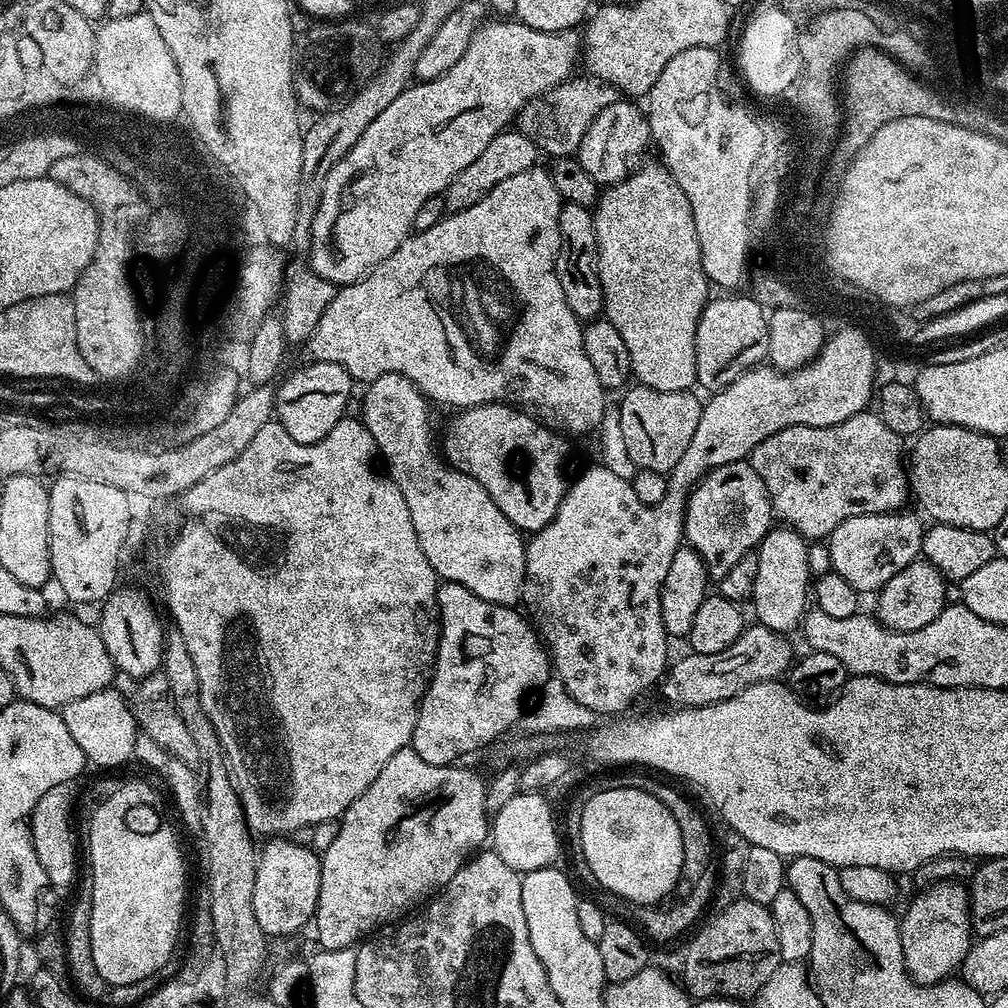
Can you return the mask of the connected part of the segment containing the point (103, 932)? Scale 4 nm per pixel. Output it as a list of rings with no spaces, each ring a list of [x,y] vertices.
[[[128,780],[125,784],[121,783],[102,802],[102,806],[91,809],[90,816],[92,821],[88,824],[88,864],[92,867],[92,905],[90,906],[90,954],[94,958],[94,970],[112,988],[121,988],[127,984],[145,983],[151,976],[163,973],[164,967],[173,959],[172,951],[176,948],[176,939],[181,939],[180,923],[185,923],[186,910],[184,914],[184,856],[180,853],[180,844],[176,841],[176,832],[163,820],[160,815],[164,808],[160,805],[160,796],[148,784],[143,784],[140,780]]]

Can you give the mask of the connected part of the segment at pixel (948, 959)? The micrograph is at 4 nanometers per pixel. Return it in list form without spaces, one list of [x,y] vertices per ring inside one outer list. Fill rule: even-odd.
[[[944,880],[920,892],[908,904],[900,922],[900,949],[909,976],[918,984],[939,984],[961,967],[974,943],[972,916],[968,913],[968,888]]]

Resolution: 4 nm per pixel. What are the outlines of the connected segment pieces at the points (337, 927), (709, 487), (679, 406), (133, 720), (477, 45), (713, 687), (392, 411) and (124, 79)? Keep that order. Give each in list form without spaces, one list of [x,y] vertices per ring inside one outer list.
[[[409,746],[398,750],[398,754],[394,754],[394,758],[390,758],[390,762],[386,762],[386,766],[382,766],[382,774],[378,774],[378,778],[374,778],[374,782],[370,782],[370,786],[366,786],[366,790],[362,790],[362,794],[358,794],[358,798],[354,798],[354,802],[350,802],[350,806],[344,811],[344,815],[339,817],[340,829],[337,830],[336,837],[329,842],[328,849],[322,852],[320,856],[322,878],[318,890],[318,906],[316,907],[314,925],[316,924],[316,940],[320,943],[319,947],[323,951],[333,952],[343,948],[352,948],[353,945],[363,941],[369,934],[383,929],[387,925],[384,924],[387,920],[393,919],[392,921],[395,921],[397,918],[403,917],[409,911],[407,908],[411,904],[417,903],[416,905],[419,905],[425,898],[431,897],[441,888],[446,887],[450,878],[454,878],[454,874],[458,874],[460,867],[469,860],[473,853],[485,847],[490,836],[490,813],[486,806],[488,785],[485,777],[480,777],[474,769],[460,767],[464,766],[457,766],[456,764],[434,766],[430,762],[422,762],[422,758],[418,758],[415,750]]]
[[[739,460],[726,466],[718,466],[693,488],[684,510],[684,540],[707,564],[709,577],[718,582],[733,568],[738,558],[742,558],[759,545],[760,539],[773,524],[772,503],[762,478],[753,470],[751,463]]]
[[[643,386],[635,387],[629,387],[623,393],[625,396],[618,405],[622,439],[626,441],[626,454],[630,454],[637,469],[646,468],[655,472],[671,473],[672,468],[678,466],[678,458],[686,454],[686,446],[690,446],[694,430],[698,430],[702,400],[699,400],[692,390],[667,392]]]
[[[115,687],[103,688],[86,698],[74,698],[74,702],[63,705],[62,715],[66,730],[82,750],[89,765],[97,764],[100,768],[116,768],[127,760],[133,759],[132,751],[138,735],[138,719],[123,691],[116,692]]]
[[[500,18],[497,20],[500,20],[497,24],[485,23],[477,31],[471,42],[466,46],[466,54],[462,54],[462,58],[458,58],[458,62],[454,62],[454,66],[450,66],[448,72],[443,72],[433,80],[413,83],[405,89],[400,97],[394,99],[390,106],[386,107],[386,110],[382,110],[382,114],[378,114],[378,118],[374,118],[374,122],[363,125],[360,136],[352,145],[352,149],[346,155],[339,157],[329,167],[322,181],[324,189],[319,189],[318,192],[318,207],[315,216],[312,217],[312,227],[310,229],[310,257],[312,256],[310,266],[323,280],[329,280],[331,284],[343,286],[355,284],[356,281],[364,279],[377,264],[383,262],[388,255],[394,254],[400,244],[409,237],[413,231],[414,214],[418,214],[419,208],[430,198],[447,192],[454,177],[462,174],[462,170],[466,170],[466,166],[470,166],[470,162],[474,162],[474,158],[478,158],[478,154],[482,154],[482,150],[486,150],[486,146],[490,141],[511,125],[508,123],[511,122],[512,115],[519,108],[526,107],[532,99],[533,103],[544,93],[551,92],[557,84],[565,83],[573,75],[574,69],[572,67],[575,66],[576,60],[578,64],[578,36],[575,31],[539,32],[530,26],[521,24],[515,18]]]
[[[756,622],[745,627],[744,632],[729,648],[718,654],[698,654],[689,651],[680,661],[673,663],[663,677],[664,692],[673,700],[673,705],[701,708],[707,704],[717,704],[726,698],[734,698],[742,690],[767,680],[779,681],[780,676],[789,671],[794,663],[792,648],[785,637],[771,632],[763,624]]]
[[[393,372],[367,381],[365,388],[359,415],[374,438],[387,475],[406,498],[406,510],[410,510],[426,562],[441,581],[466,586],[488,602],[519,605],[526,574],[525,537],[494,506],[494,498],[479,481],[449,464],[438,451],[437,441],[432,441],[429,397],[410,378]]]
[[[142,10],[107,23],[96,33],[96,58],[108,96],[117,104],[147,112],[151,118],[173,116],[179,104],[182,78],[158,26],[154,26],[154,18]]]

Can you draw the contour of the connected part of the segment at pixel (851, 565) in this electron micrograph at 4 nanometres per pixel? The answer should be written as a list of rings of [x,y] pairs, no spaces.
[[[901,510],[879,512],[869,516],[855,516],[842,522],[826,540],[830,550],[832,571],[837,572],[842,578],[846,578],[846,582],[850,582],[850,586],[854,586],[856,591],[861,594],[879,593],[880,589],[886,586],[886,582],[890,582],[890,578],[894,578],[894,574],[898,574],[898,570],[902,570],[911,560],[915,560],[921,555],[926,528],[925,525],[920,525],[921,517],[917,516],[911,516],[908,510]]]

